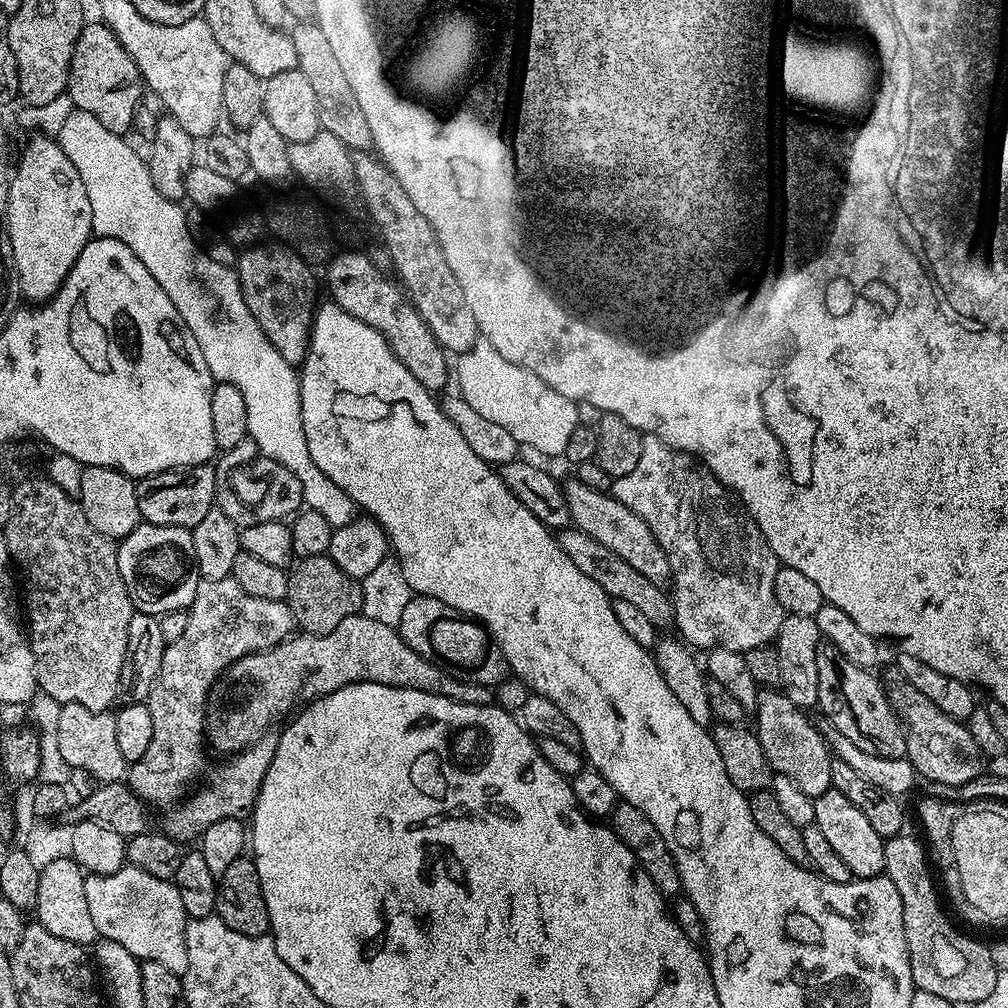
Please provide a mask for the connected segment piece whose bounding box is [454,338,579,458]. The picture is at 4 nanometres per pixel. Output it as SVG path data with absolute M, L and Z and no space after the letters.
M477 339L473 348L459 353L457 360L460 361L454 364L454 384L460 387L459 395L470 406L487 421L501 425L525 449L533 448L544 456L563 457L566 441L579 422L577 401L558 394L558 390L546 386L546 382L530 374L530 370L506 362L486 339Z

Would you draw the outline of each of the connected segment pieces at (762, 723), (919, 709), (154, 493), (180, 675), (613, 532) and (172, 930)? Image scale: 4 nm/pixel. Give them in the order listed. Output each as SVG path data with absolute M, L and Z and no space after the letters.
M760 690L756 694L756 725L754 731L758 742L762 742L762 754L766 754L768 765L777 776L790 778L802 794L813 798L831 790L830 766L834 759L824 733L812 725L812 720L805 709L794 706L790 698L779 690Z
M892 666L883 685L888 701L904 726L908 738L907 758L915 766L917 777L954 787L981 777L986 757L978 742L970 738L967 723L950 718L950 714L942 714L930 698L926 698L915 686L910 686L907 678L901 676L899 667Z
M209 462L189 468L175 468L137 479L136 493L143 523L194 529L216 503L216 465Z
M231 576L217 580L201 579L198 590L194 594L194 602L186 610L188 621L186 631L178 642L167 645L162 654L162 666L156 675L156 681L146 701L150 710L150 718L154 721L154 738L150 738L150 750L138 758L126 772L126 783L145 804L164 808L172 804L200 776L204 768L204 748L206 752L206 705L208 692L224 671L234 662L238 662L251 652L260 652L264 648L272 648L293 635L294 621L292 611L283 600L270 598L254 598L238 586Z
M569 478L568 481L565 479L562 487L566 506L570 510L570 521L575 528L602 542L602 546L614 550L618 558L626 558L626 562L630 562L630 566L634 566L638 574L646 574L650 582L661 586L669 583L672 571L668 556L662 550L658 538L654 538L650 526L646 526L646 522L638 518L638 514L630 510L630 506L622 506L622 502L618 502L611 491L590 490L590 486L582 486L582 482L575 478Z
M125 866L114 874L85 875L86 906L90 906L90 918L94 918L97 933L118 946L126 946L130 954L143 962L159 962L166 970L183 977L188 969L186 950L186 926L189 917L184 914L182 898L172 880L154 878L146 870Z

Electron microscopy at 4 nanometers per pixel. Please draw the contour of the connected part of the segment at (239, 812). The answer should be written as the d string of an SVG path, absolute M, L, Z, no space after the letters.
M266 734L251 748L237 752L231 757L229 764L224 764L208 780L208 785L201 792L196 792L181 808L176 808L164 820L163 831L173 840L195 841L206 826L214 826L222 818L240 818L251 813L252 806L258 798L258 790L262 786L262 778L266 778L266 770L270 770L270 762L274 758L277 737Z

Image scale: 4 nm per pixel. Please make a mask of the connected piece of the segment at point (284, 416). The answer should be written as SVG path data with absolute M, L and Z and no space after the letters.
M81 108L72 110L72 113L60 124L60 136L58 135L60 149L64 151L66 158L70 158L70 162L74 162L74 170L78 170L78 174L82 174L82 186L86 186L86 195L90 197L93 233L96 236L114 238L118 242L130 246L130 250L134 250L138 262L142 262L142 266L146 266L146 270L150 270L150 274L154 274L158 286L162 286L162 290L166 290L166 295L170 297L170 302L174 302L175 308L178 309L178 314L182 314L186 326L190 326L190 334L194 334L194 339L198 341L198 350L202 350L202 358L206 358L206 366L210 370L213 381L238 386L238 390L246 402L248 434L251 440L258 446L258 450L262 450L262 454L274 458L274 462L284 464L286 470L290 470L298 478L298 482L302 486L303 507L322 514L322 518L326 518L326 522L330 522L332 529L346 526L347 523L357 518L358 509L356 503L342 489L334 486L334 482L330 482L330 478L326 478L326 474L322 474L322 470L318 470L318 466L314 466L314 458L310 458L310 446L306 446L306 434L302 430L302 398L300 397L300 377L297 369L290 362L286 362L282 358L282 355L278 354L278 350L271 345L270 340L266 338L266 334L263 333L262 328L258 324L258 319L254 318L254 314L250 312L250 307L246 304L246 299L243 298L242 286L239 284L239 278L235 271L232 268L227 268L218 262L214 262L214 258L208 256L207 252L198 243L197 237L188 229L188 218L185 209L180 209L181 205L177 201L167 200L166 198L162 198L162 194L158 194L158 190L154 187L154 178L150 178L147 159L141 153L139 156L124 139L125 137L121 133L106 130L106 126L102 126L102 122L98 122L98 118L94 114L90 114Z

